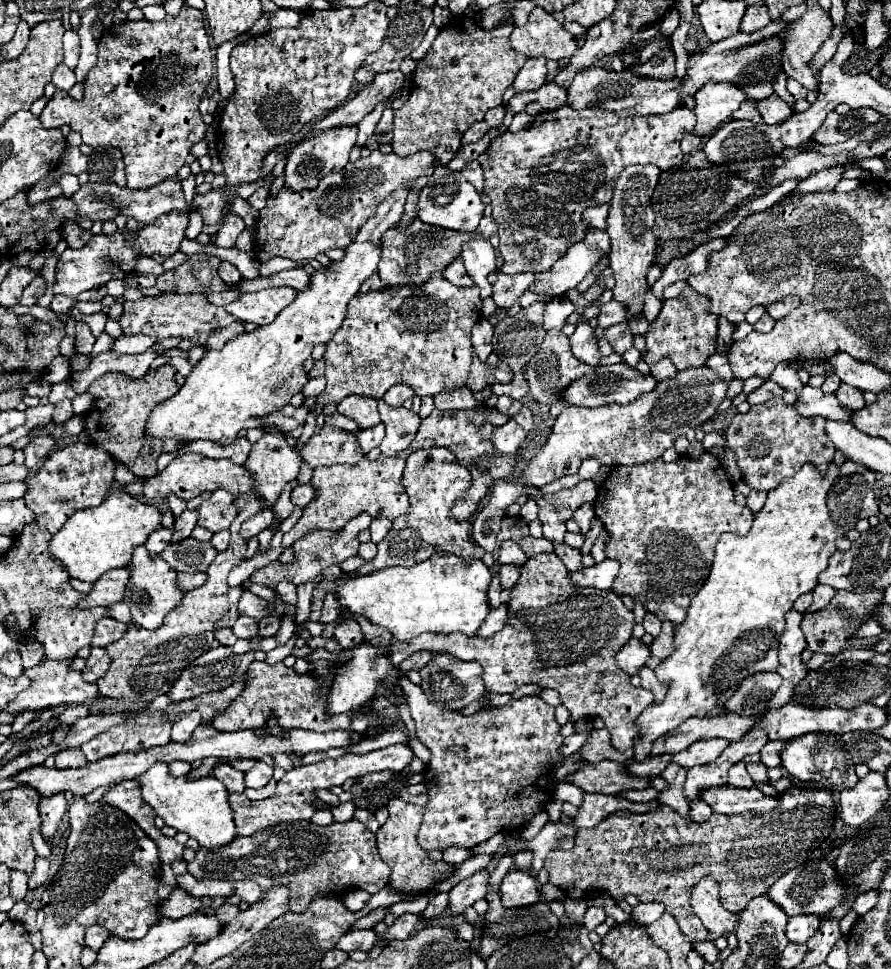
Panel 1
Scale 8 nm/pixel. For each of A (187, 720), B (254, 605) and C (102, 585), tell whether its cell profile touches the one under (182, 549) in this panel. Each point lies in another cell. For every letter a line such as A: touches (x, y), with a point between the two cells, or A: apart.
A: apart
B: apart
C: apart

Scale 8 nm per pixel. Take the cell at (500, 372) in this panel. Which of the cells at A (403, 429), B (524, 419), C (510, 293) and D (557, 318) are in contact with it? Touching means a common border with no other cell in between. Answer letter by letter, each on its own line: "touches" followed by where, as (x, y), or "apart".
A: apart
B: apart
C: apart
D: apart

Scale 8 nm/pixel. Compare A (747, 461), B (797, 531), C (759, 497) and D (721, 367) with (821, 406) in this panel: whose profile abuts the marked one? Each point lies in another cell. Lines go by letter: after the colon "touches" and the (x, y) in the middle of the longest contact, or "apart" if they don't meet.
A: touches (808, 416)
B: apart
C: apart
D: apart

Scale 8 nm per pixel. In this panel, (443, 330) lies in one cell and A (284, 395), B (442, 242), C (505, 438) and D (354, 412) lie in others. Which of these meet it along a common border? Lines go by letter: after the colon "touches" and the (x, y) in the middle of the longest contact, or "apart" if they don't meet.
A: touches (344, 318)
B: touches (415, 285)
C: apart
D: touches (357, 395)

